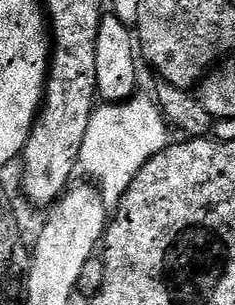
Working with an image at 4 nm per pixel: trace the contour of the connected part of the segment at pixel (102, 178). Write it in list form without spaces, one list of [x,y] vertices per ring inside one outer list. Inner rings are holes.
[[[133,94],[132,98],[119,103],[105,102],[104,107],[97,106],[90,117],[90,125],[86,129],[86,137],[82,137],[80,146],[79,170],[84,170],[89,180],[98,188],[101,195],[109,204],[119,203],[121,195],[124,195],[130,181],[136,175],[138,169],[157,152],[163,151],[169,146],[169,124],[163,115],[158,113],[155,98],[151,94]]]

